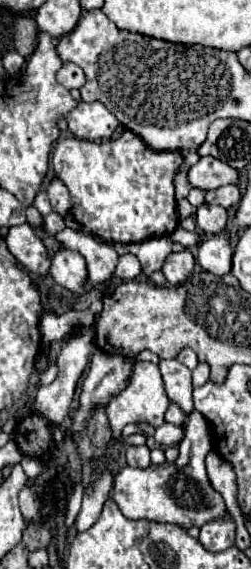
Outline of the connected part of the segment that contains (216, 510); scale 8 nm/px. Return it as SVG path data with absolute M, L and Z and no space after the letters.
M198 411L188 417L184 439L178 445L178 459L174 463L150 465L146 469L126 467L114 479L114 501L130 519L146 519L156 523L172 523L184 529L202 527L210 521L222 519L228 511L222 495L210 485L204 457L212 449L212 439L206 433L206 421Z

